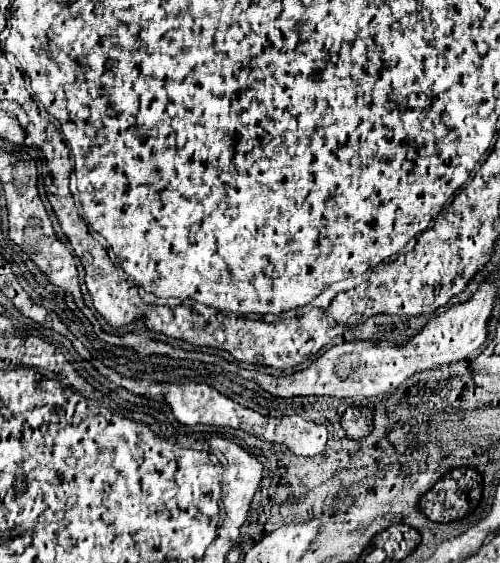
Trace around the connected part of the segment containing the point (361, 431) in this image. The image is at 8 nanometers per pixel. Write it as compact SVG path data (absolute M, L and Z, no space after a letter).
M350 406L340 420L350 440L360 440L372 432L372 412L364 406Z

